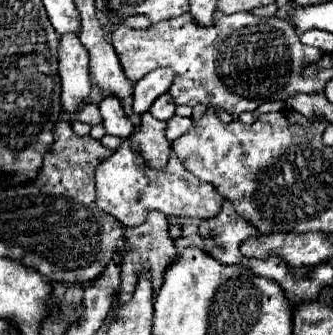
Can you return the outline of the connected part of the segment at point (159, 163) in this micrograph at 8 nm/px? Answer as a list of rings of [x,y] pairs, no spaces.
[[[150,112],[142,114],[142,126],[130,136],[132,146],[142,152],[146,164],[150,168],[164,168],[170,158],[170,142],[164,134],[166,122],[156,120]]]

